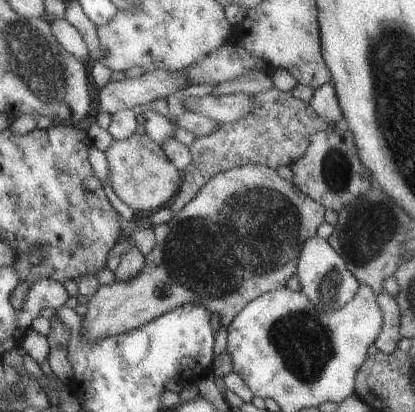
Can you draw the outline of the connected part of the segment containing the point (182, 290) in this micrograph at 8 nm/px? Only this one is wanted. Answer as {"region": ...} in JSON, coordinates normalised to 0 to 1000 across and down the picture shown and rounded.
{"region":[[[590,400],[559,408],[523,422],[516,422],[475,466],[455,490],[446,493],[446,500],[436,502],[422,517],[417,529],[410,529],[402,539],[373,546],[366,551],[373,575],[373,595],[366,607],[347,621],[345,646],[335,653],[330,670],[320,670],[311,684],[287,684],[277,677],[267,689],[243,689],[236,694],[234,706],[219,716],[207,733],[207,757],[198,767],[195,791],[200,791],[202,813],[210,825],[243,825],[253,816],[284,813],[325,796],[335,796],[342,786],[369,777],[436,743],[436,738],[480,738],[480,743],[494,743],[504,752],[504,762],[518,762],[528,772],[528,789],[547,791],[561,769],[598,735],[619,723],[619,718],[658,701],[687,697],[687,684],[696,680],[699,670],[711,667],[713,631],[720,626],[720,614],[730,590],[740,578],[761,570],[761,553],[781,536],[783,505],[766,490],[759,490],[752,481],[745,481],[737,471],[730,471],[725,461],[716,456],[704,442],[689,439],[672,430],[667,420],[641,403],[629,400]]]}

